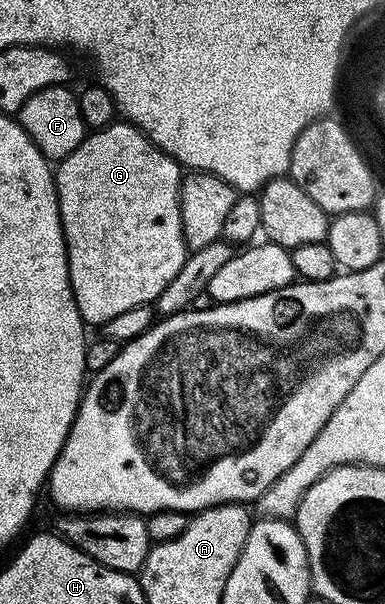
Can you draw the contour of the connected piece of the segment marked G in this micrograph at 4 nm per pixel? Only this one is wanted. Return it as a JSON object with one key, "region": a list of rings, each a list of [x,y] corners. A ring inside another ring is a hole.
{"region":[[[114,121],[107,127],[99,127],[90,130],[85,139],[68,155],[60,160],[55,167],[57,181],[57,200],[59,201],[59,213],[61,214],[61,228],[65,234],[65,248],[69,258],[69,280],[75,297],[75,305],[79,309],[81,318],[86,324],[103,325],[111,321],[118,313],[127,309],[135,309],[152,304],[161,296],[163,289],[171,285],[171,277],[183,269],[183,261],[187,254],[185,238],[183,237],[183,221],[181,220],[181,180],[183,168],[176,163],[167,153],[163,153],[141,132],[141,130],[128,121]]]}

